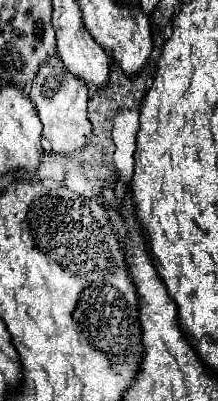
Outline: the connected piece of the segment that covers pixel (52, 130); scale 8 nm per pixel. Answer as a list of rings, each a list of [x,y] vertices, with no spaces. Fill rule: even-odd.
[[[53,55],[47,63],[41,65],[37,77],[31,81],[29,97],[35,103],[37,115],[43,123],[43,137],[51,143],[51,149],[55,153],[73,155],[89,145],[91,137],[91,123],[87,119],[89,89],[85,87],[83,81],[79,81],[65,69],[65,65],[57,55]]]

